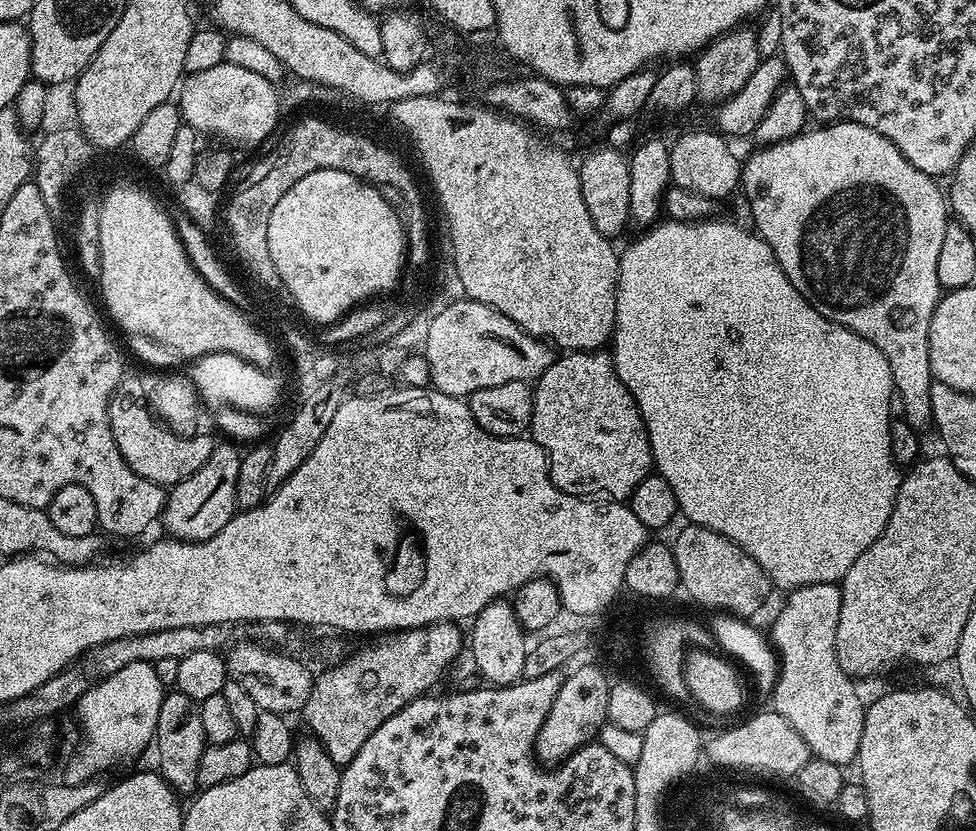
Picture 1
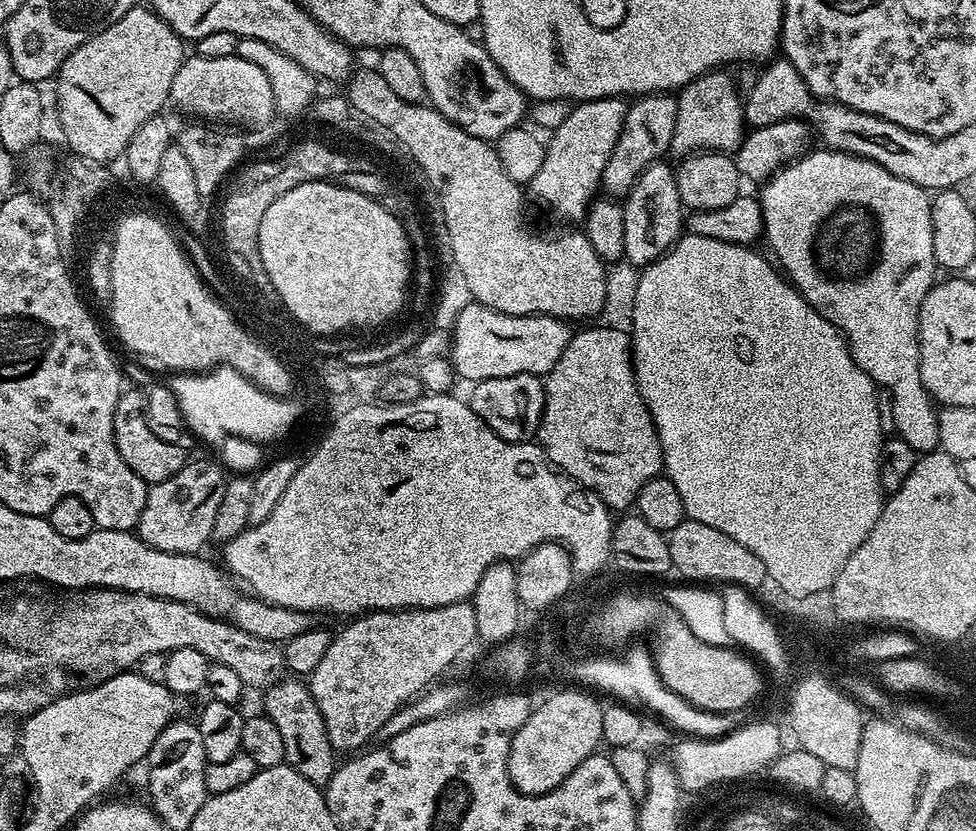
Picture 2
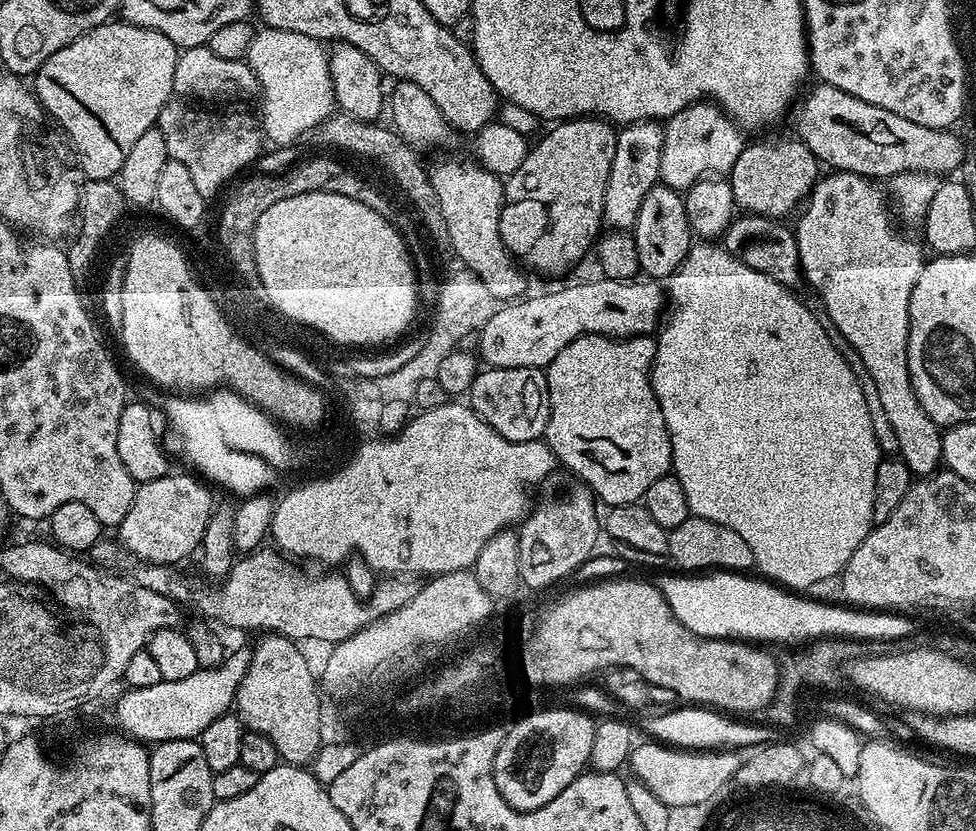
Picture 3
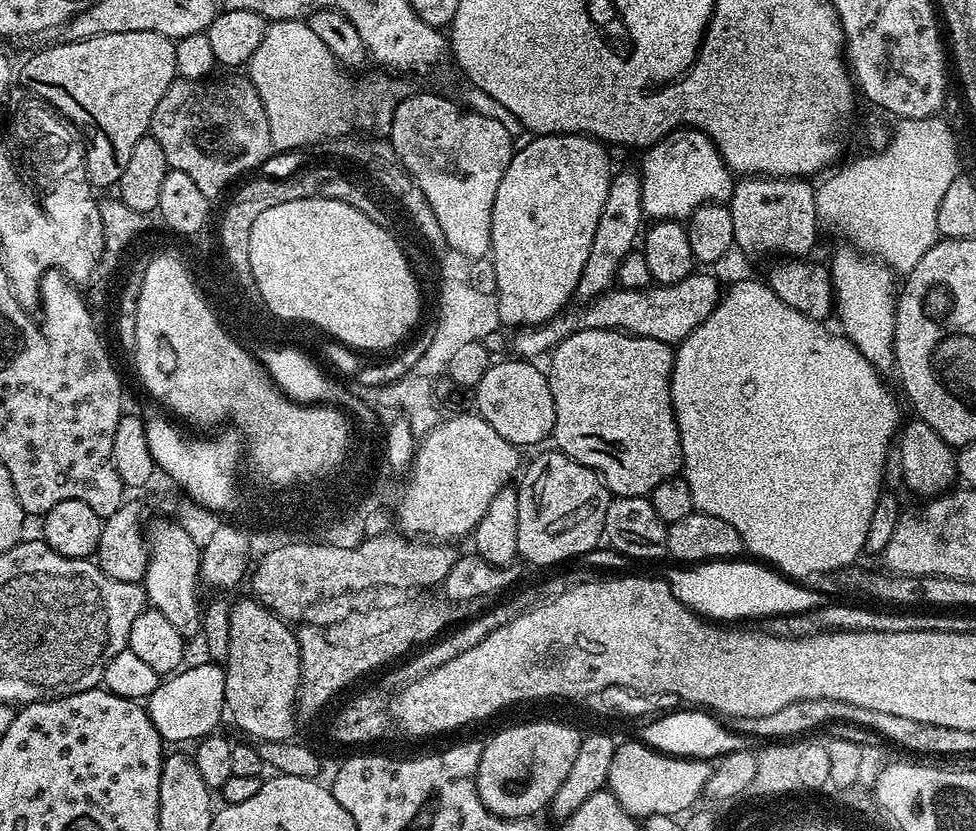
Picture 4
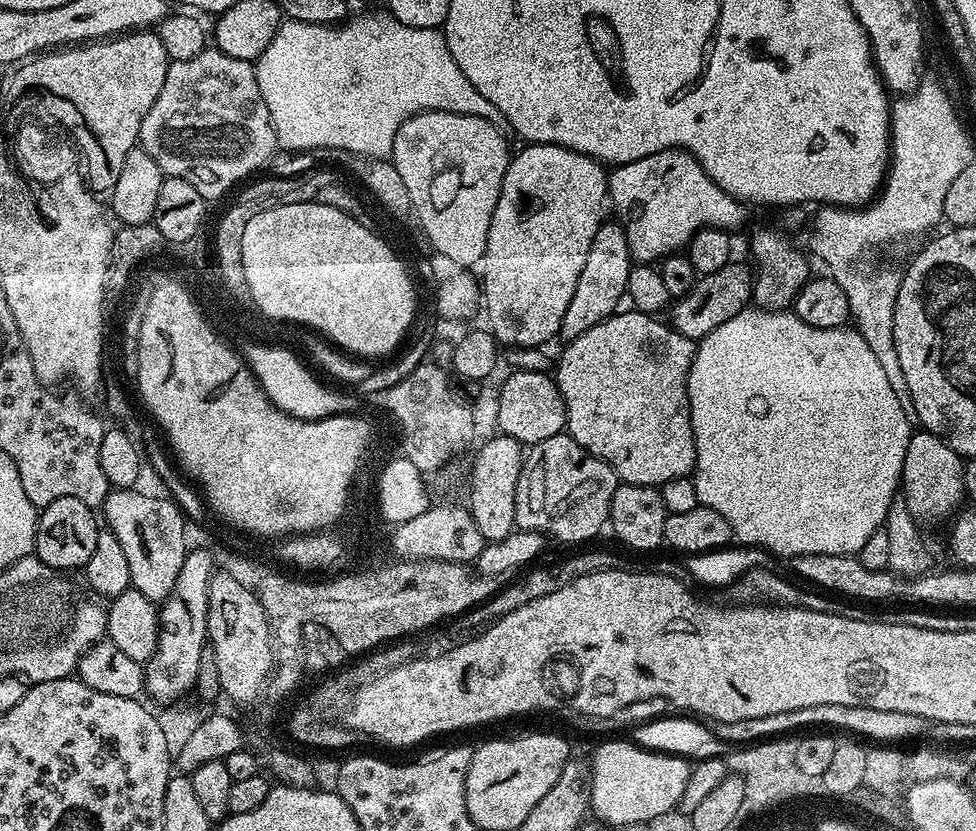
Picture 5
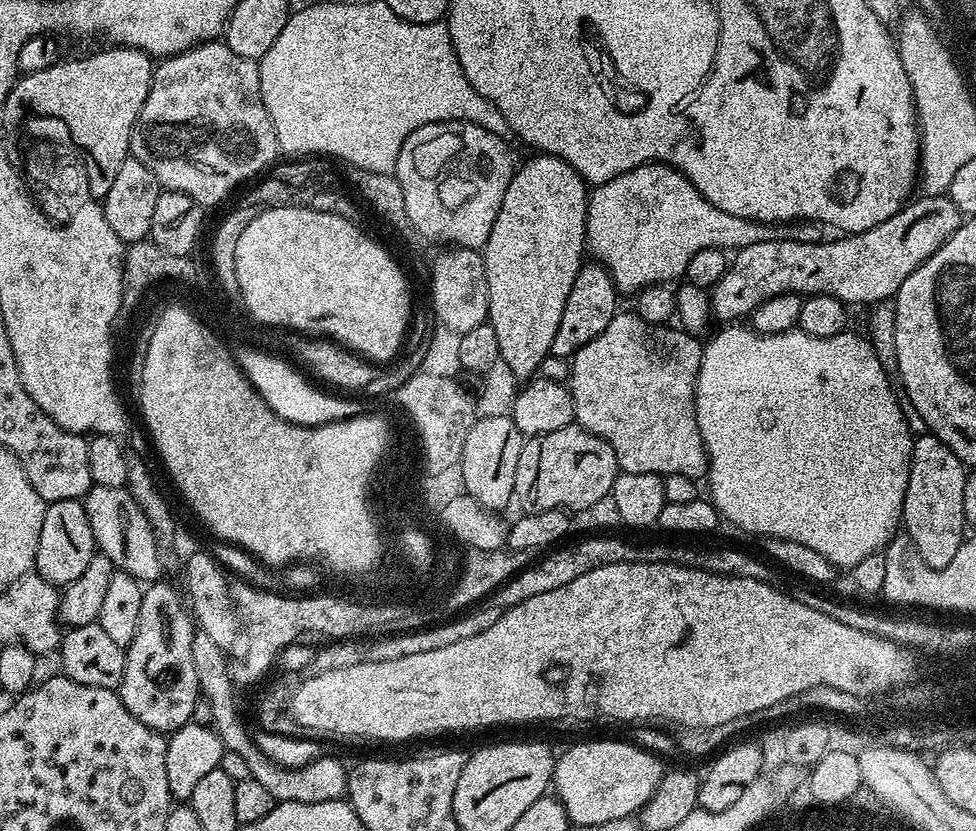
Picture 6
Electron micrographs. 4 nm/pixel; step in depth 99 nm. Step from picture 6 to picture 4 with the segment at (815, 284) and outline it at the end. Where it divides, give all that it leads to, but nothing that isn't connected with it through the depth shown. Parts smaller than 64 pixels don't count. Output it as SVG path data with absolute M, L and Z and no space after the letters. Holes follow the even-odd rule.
M694 270L673 284L656 284L638 290L617 287L611 292L603 292L583 305L584 313L579 323L585 328L615 328L617 332L629 332L632 336L645 336L679 346L693 330L706 322L706 318L710 318L720 303L722 287L708 272L711 271Z

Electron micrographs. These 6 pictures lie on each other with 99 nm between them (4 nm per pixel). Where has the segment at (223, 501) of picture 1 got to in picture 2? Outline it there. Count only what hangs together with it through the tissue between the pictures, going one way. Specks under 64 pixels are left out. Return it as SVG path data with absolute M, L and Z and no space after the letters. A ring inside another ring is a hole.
M189 459L178 474L149 487L146 506L138 525L138 535L147 544L174 554L196 554L204 543L212 540L214 518L217 517L229 479L224 465L212 460Z

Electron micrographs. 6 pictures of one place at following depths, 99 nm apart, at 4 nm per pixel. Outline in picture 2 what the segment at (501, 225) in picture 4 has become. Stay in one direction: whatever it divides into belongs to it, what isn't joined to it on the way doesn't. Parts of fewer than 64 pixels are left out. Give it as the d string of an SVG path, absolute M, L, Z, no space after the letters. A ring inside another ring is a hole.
M611 96L610 98L602 98L601 100L586 100L577 103L575 106L569 107L568 116L562 122L562 126L551 129L550 135L547 137L546 147L544 149L544 161L542 166L538 169L538 174L534 174L534 178L526 185L527 195L540 208L545 208L550 215L556 220L576 220L576 222L583 221L584 215L588 212L588 206L592 203L594 197L597 195L598 189L601 187L600 179L602 178L602 170L606 170L606 162L610 162L610 154L614 150L614 142L618 142L618 134L622 130L622 122L626 122L626 114L628 113L629 101L619 96Z

